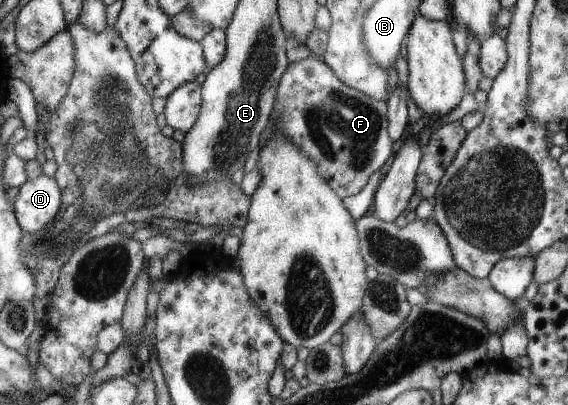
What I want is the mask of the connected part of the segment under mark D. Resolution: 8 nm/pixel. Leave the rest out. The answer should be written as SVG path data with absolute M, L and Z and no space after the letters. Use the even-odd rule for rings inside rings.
M42 174L38 178L29 178L20 188L16 200L16 215L20 220L20 225L24 227L24 231L27 233L44 230L62 211L63 197L63 187L60 187L60 183L55 177Z

